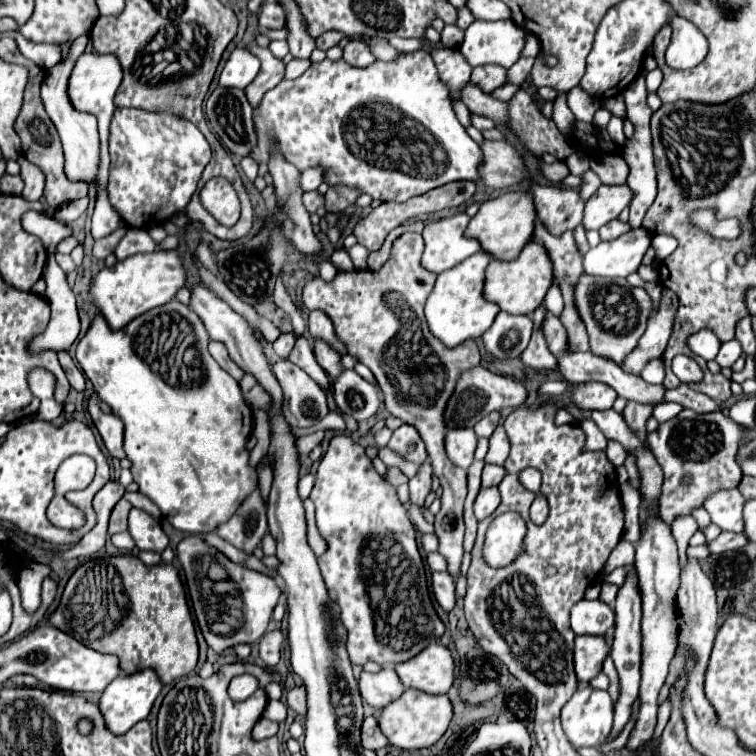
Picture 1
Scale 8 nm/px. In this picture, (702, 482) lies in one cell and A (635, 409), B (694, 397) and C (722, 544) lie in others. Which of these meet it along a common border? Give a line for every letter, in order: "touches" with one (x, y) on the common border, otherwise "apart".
A: touches (647, 440)
B: touches (701, 413)
C: apart

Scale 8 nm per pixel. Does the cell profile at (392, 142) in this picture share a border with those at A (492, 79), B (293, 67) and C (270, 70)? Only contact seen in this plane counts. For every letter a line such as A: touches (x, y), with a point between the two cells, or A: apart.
A: apart
B: touches (299, 75)
C: touches (267, 91)

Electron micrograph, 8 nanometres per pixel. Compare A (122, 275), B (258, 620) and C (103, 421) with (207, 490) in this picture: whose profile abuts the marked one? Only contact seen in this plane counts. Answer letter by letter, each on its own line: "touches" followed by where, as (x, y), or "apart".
A: touches (130, 320)
B: touches (194, 534)
C: touches (123, 433)

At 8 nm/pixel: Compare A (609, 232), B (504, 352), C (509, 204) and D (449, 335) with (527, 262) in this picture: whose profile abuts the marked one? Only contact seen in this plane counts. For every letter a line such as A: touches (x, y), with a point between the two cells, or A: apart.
A: apart
B: touches (515, 314)
C: touches (514, 258)
D: touches (483, 288)

